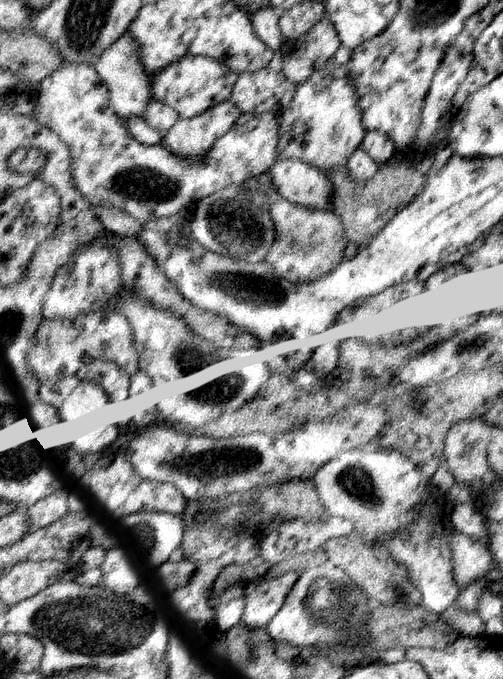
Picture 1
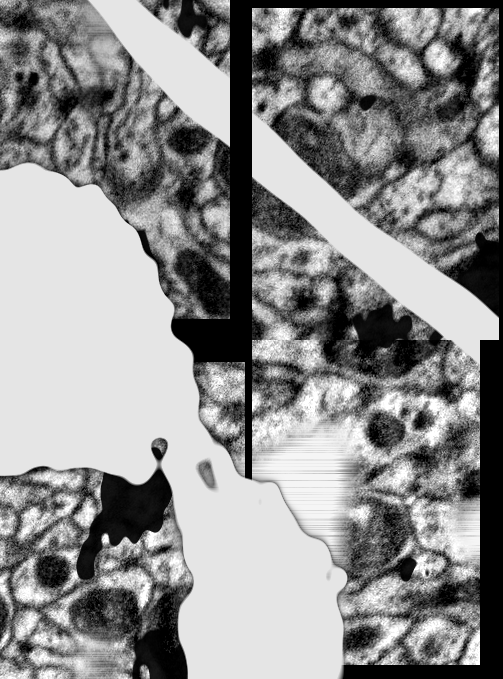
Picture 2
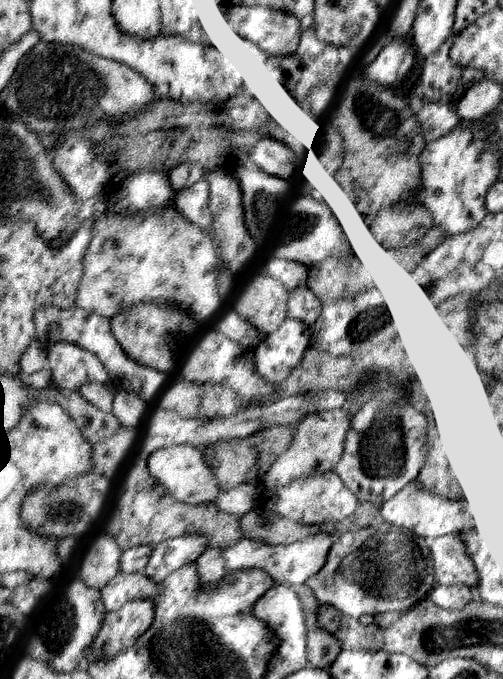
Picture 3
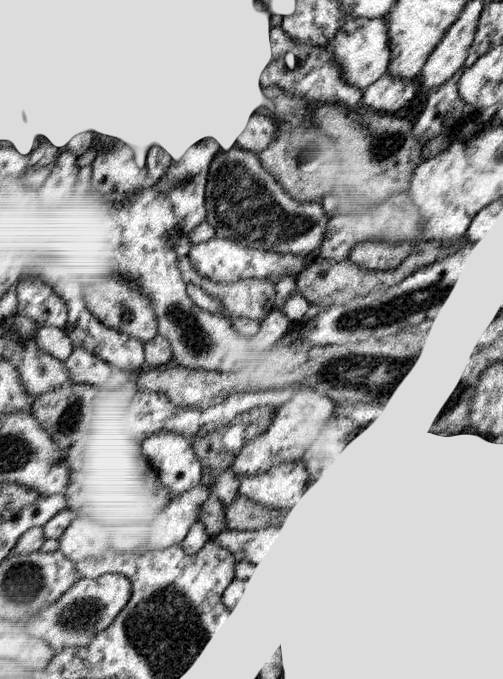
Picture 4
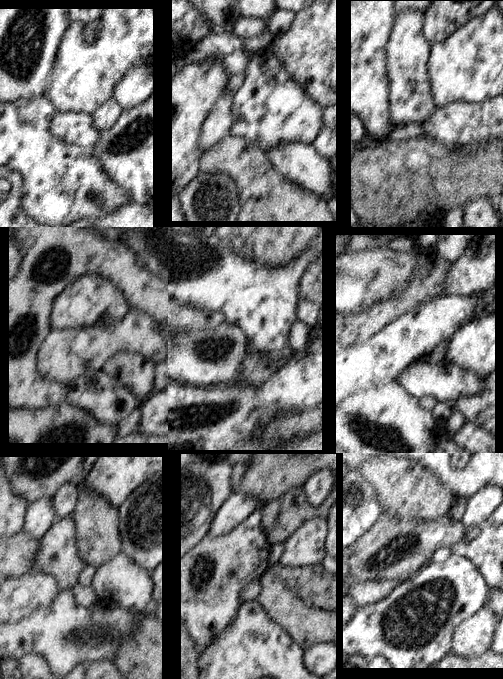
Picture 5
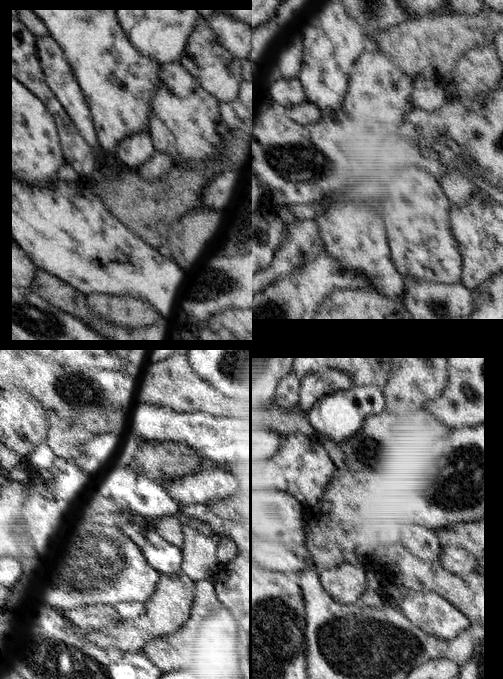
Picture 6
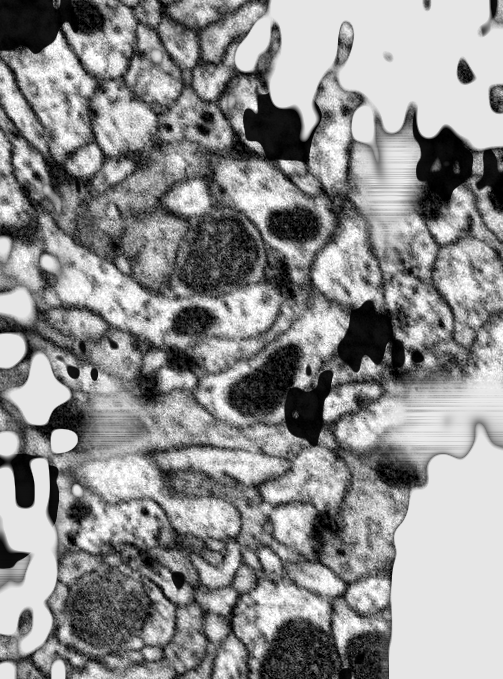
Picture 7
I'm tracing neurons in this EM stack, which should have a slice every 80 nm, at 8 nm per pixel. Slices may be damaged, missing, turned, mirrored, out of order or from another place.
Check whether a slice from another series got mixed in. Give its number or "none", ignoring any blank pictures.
none

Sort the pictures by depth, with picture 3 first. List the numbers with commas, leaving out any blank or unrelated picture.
3, 4, 2, 7, 6, 1, 5

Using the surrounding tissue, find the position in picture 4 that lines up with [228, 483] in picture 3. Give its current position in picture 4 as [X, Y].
[209, 464]

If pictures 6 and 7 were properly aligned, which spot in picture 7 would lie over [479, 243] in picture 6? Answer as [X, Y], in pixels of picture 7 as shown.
[471, 294]

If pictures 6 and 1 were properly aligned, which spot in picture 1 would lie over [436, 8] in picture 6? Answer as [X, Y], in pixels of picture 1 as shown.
[25, 14]

